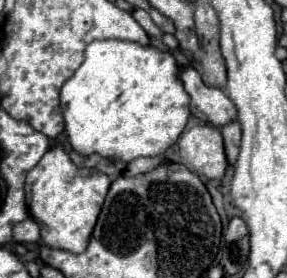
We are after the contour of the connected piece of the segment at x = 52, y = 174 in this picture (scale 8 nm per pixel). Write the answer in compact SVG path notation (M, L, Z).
M61 146L51 148L27 174L25 182L31 218L45 226L45 232L41 232L43 244L73 254L85 252L110 186L109 176L91 170L77 170Z

